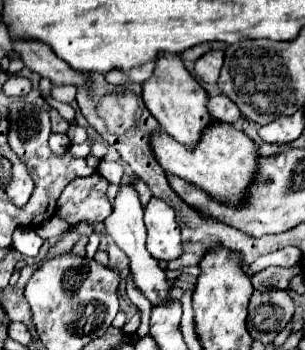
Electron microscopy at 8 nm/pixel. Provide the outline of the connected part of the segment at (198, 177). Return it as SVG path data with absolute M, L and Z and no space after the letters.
M214 121L210 127L206 127L194 147L178 143L164 131L150 135L150 147L164 171L180 175L188 183L196 183L196 187L204 187L204 191L216 195L218 199L240 199L240 195L244 195L244 187L248 187L248 183L252 181L250 177L256 169L258 159L254 141L234 125L220 121Z

